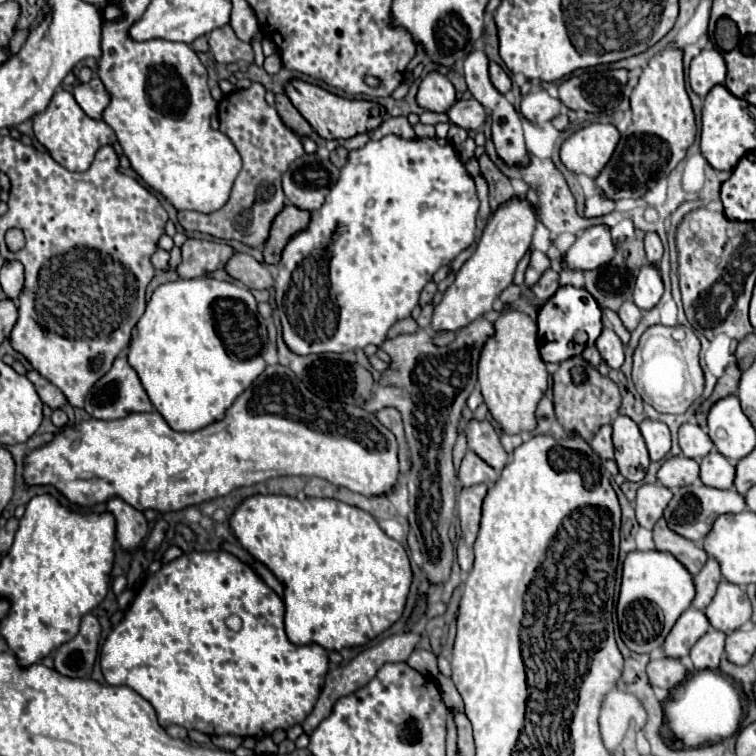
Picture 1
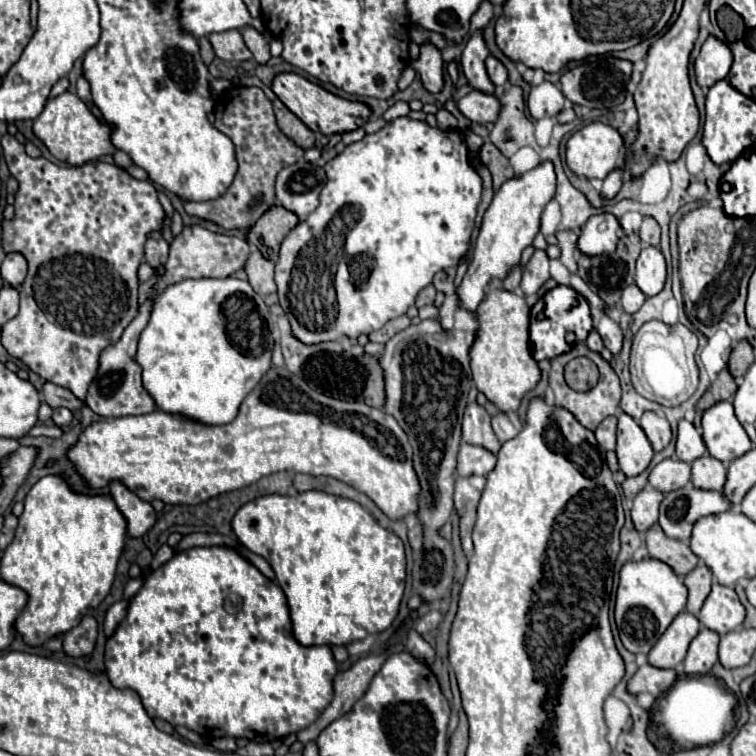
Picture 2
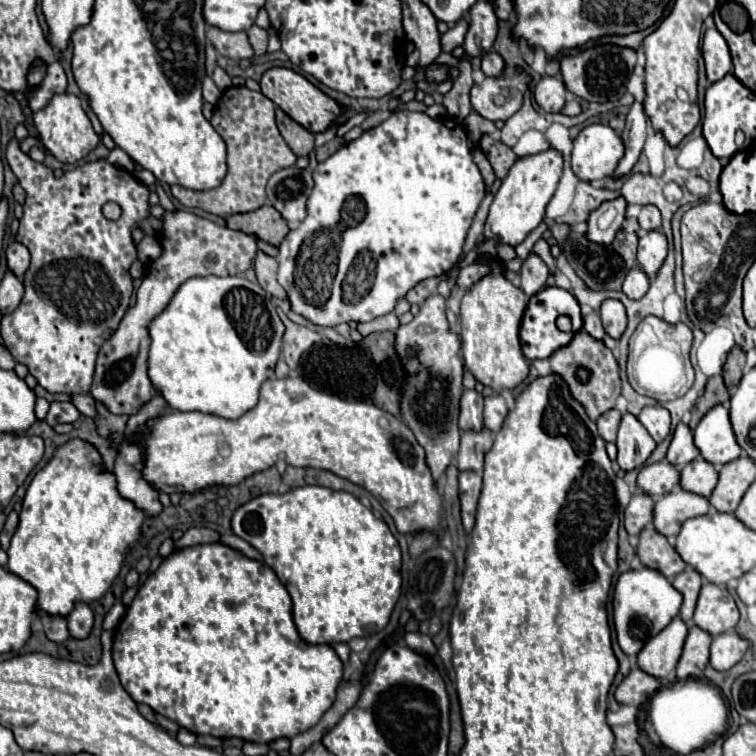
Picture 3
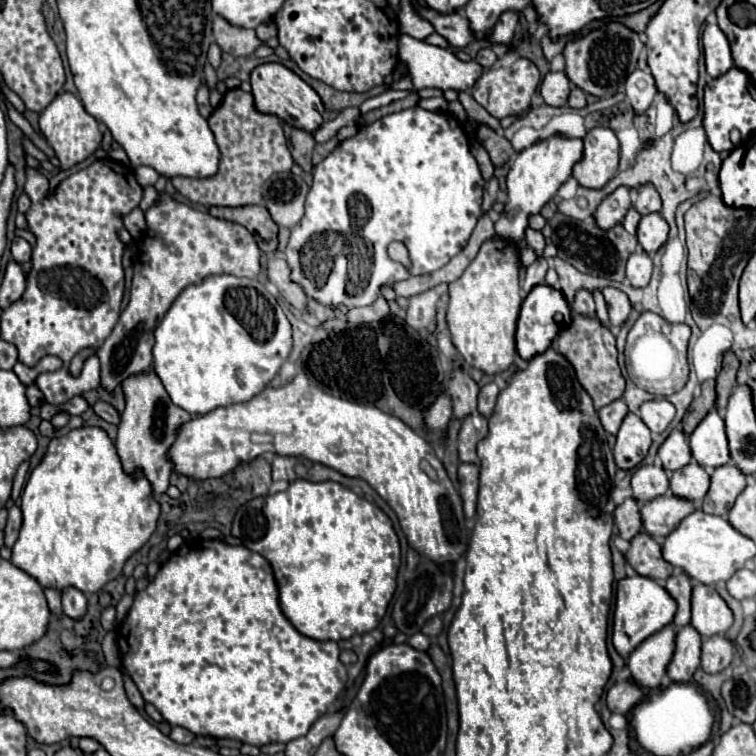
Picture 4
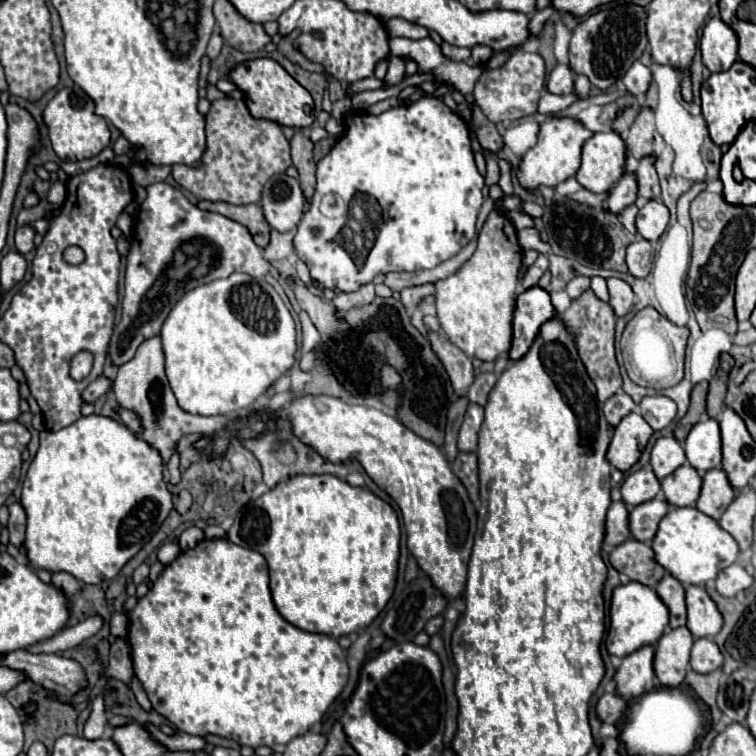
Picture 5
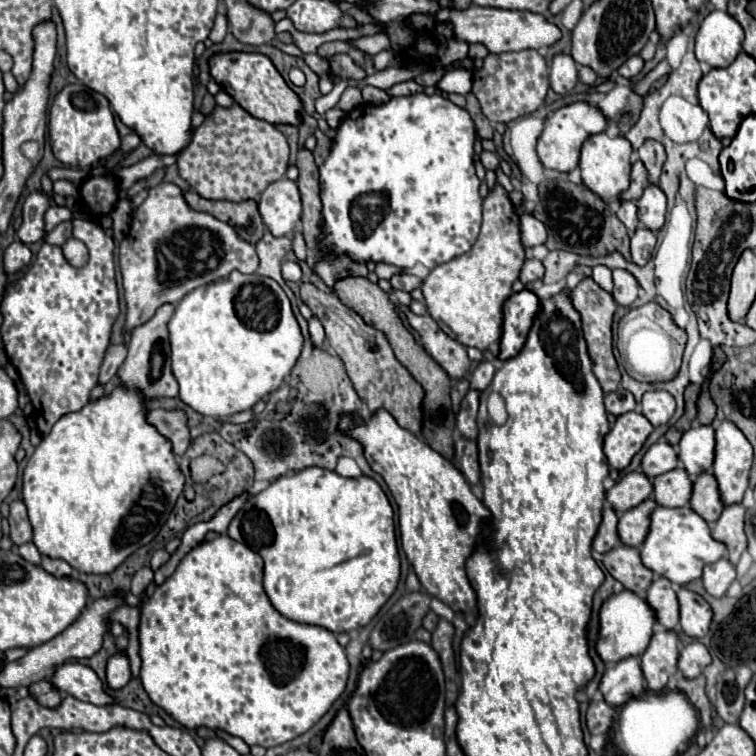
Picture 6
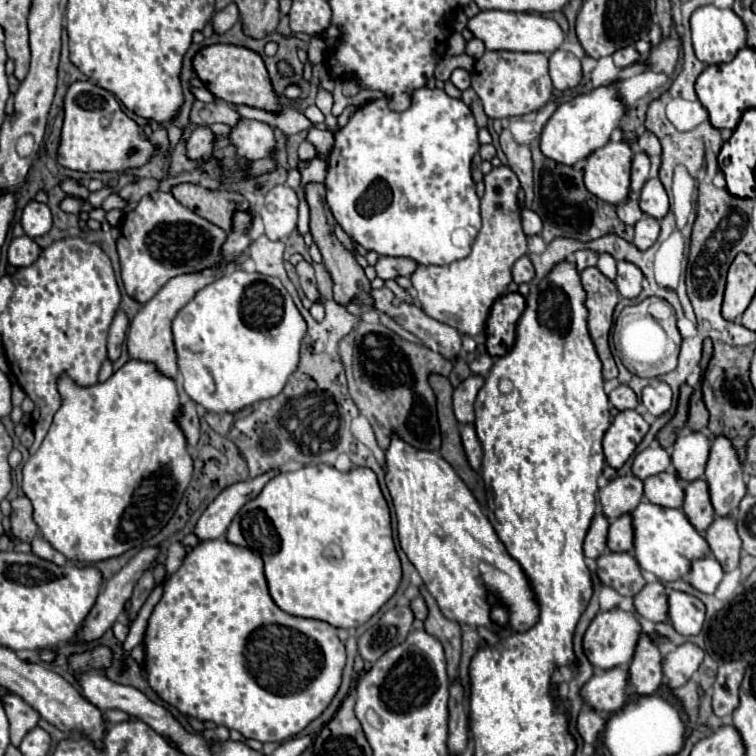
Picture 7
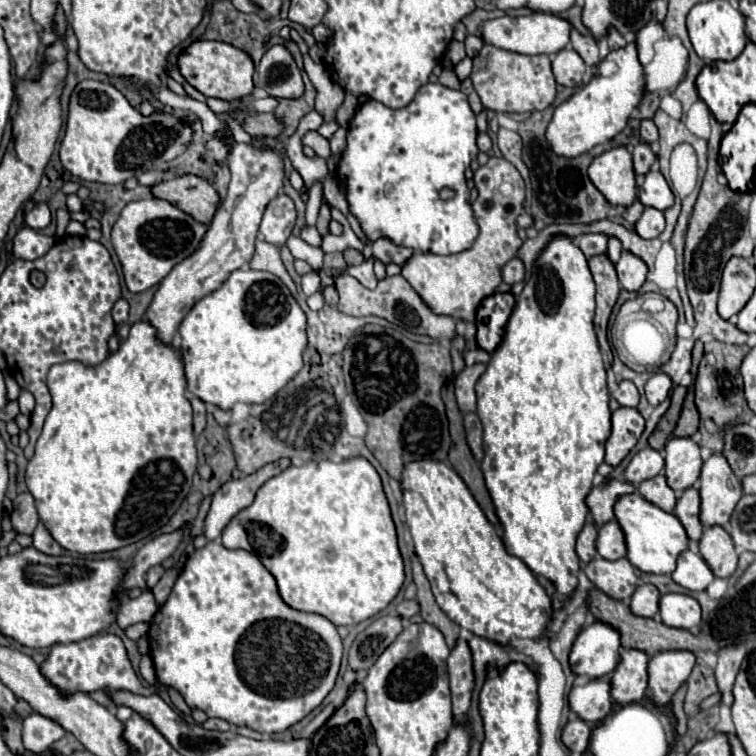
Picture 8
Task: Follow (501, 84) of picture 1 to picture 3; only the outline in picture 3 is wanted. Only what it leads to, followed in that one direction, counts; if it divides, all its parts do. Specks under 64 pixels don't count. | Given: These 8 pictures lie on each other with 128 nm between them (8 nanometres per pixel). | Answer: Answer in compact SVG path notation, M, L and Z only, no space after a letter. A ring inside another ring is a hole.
M490 50L490 52L486 52L482 56L482 72L486 76L498 78L498 74L502 74L502 70L504 70L504 60L502 60L502 56L498 52Z

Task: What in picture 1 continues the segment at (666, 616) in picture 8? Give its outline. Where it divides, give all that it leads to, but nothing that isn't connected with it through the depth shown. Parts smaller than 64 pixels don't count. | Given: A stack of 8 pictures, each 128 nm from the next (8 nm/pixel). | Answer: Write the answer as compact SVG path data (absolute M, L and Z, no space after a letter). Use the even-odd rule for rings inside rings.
M722 580L718 584L714 600L706 608L706 616L716 630L722 630L726 634L748 624L752 618L752 604L746 590Z

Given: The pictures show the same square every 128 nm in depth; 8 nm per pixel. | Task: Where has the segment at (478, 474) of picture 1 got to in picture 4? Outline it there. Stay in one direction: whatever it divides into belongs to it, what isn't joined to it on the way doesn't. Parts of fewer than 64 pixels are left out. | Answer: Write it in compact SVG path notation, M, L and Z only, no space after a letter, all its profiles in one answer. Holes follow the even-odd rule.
M470 414L464 418L462 428L460 428L460 436L458 436L458 456L460 462L468 462L468 464L480 464L478 456L476 456L476 446L482 438L486 438L486 430L488 430L488 420L482 414Z

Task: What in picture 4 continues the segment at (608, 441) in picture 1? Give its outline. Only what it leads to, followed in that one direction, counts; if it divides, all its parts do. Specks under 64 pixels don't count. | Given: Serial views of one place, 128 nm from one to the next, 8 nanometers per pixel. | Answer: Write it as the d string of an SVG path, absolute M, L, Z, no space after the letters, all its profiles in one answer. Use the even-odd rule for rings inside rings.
M614 400L612 404L600 408L600 420L602 420L602 426L608 434L616 434L624 416L628 414L628 406L624 404L624 400Z

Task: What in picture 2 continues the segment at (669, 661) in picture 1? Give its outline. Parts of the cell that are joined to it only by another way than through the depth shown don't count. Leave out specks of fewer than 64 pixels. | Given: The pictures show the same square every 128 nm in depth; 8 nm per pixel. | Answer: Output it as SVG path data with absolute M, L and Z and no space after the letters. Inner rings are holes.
M644 664L638 668L638 672L628 682L628 690L632 694L650 692L650 694L664 694L676 680L676 670L658 670L656 666Z

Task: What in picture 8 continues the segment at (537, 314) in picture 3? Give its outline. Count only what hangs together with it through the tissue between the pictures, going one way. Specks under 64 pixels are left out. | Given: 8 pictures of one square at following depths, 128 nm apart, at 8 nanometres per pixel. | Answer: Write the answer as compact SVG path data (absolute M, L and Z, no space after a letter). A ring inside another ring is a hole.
M496 292L486 300L482 300L476 314L476 328L478 328L476 340L480 348L492 354L500 346L506 332L506 322L512 314L514 304L516 300L510 292L508 294Z

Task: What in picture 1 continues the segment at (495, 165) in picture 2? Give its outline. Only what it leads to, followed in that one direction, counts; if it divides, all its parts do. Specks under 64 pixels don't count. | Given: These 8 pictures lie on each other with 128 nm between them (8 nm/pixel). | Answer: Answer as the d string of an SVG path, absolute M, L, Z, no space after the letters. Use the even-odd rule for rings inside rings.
M486 154L480 158L480 172L486 178L488 188L490 188L490 208L492 208L492 212L498 210L498 206L502 206L502 204L506 204L508 200L514 198L514 190L512 190L510 180L488 160Z

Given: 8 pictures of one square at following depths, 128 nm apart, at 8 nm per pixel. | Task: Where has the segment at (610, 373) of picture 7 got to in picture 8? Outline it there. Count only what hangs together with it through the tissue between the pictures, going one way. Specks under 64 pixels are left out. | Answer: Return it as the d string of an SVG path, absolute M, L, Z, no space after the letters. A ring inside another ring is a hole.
M606 254L602 256L594 256L588 260L594 284L596 284L596 316L594 316L594 330L598 336L598 344L604 350L606 358L608 358L608 366L612 366L612 352L610 352L610 344L608 344L608 318L612 314L612 308L618 300L620 294L620 282L616 278L616 270L614 264L606 258Z

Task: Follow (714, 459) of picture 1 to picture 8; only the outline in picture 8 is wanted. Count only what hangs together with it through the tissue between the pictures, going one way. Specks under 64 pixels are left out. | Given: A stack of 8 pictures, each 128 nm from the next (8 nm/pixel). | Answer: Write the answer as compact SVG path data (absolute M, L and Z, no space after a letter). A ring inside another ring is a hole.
M658 474L646 482L642 482L638 486L638 492L652 504L660 506L662 510L666 512L674 512L674 506L676 506L676 492L668 486L666 482L666 476L664 474Z

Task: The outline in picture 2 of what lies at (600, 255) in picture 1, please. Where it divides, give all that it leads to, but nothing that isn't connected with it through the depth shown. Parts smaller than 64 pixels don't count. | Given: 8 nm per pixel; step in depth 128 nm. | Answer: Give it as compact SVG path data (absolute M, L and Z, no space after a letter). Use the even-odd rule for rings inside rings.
M596 214L582 226L582 234L576 246L582 254L590 258L600 254L612 254L618 242L618 228L620 224L612 214ZM600 224L606 224L606 228L600 230Z

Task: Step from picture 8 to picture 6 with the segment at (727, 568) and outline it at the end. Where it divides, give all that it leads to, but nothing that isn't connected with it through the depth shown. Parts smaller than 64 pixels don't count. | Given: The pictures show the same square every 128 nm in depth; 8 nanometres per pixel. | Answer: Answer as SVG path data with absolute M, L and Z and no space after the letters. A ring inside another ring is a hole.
M744 504L726 506L722 516L716 522L716 528L712 530L712 536L728 546L728 560L732 564L738 562L742 552L746 550L746 532L744 532Z

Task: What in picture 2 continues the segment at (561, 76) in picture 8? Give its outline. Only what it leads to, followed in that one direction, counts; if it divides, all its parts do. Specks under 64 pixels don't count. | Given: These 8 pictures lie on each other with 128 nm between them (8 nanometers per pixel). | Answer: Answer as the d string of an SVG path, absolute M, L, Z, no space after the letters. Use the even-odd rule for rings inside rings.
M542 82L540 86L534 86L528 96L528 110L534 120L556 116L564 108L564 94L560 88L556 88L552 82Z

